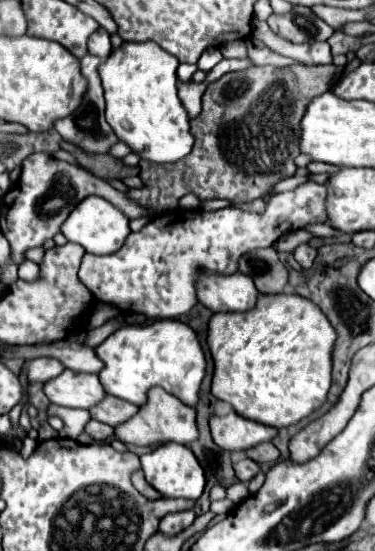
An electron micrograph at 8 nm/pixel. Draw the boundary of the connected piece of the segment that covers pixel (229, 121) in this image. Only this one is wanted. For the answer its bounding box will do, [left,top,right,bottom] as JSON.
[130,64,342,214]

